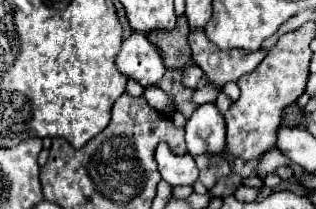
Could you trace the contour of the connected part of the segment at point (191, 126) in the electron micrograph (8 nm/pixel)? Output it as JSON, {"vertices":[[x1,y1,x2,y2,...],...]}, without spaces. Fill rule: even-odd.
{"vertices":[[212,102,198,106,186,122,184,130,190,156,220,154,226,148,224,116]]}

